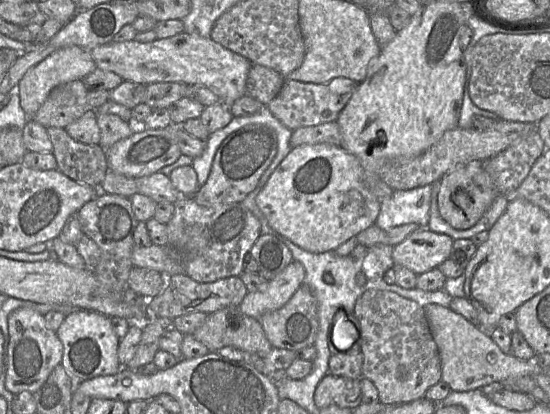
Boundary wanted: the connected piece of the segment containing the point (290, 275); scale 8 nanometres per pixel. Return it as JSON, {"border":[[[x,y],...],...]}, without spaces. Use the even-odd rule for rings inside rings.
{"border":[[[293,260],[281,273],[267,282],[263,291],[248,292],[239,305],[247,316],[259,319],[264,313],[281,308],[304,283],[305,268]]]}

